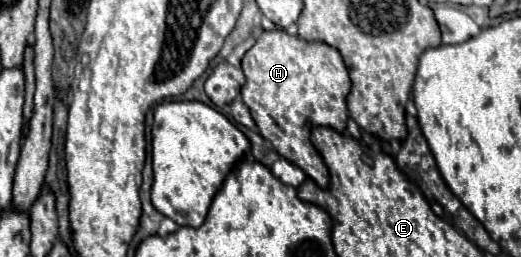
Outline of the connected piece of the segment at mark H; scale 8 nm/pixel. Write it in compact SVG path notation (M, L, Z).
M273 30L273 32L263 32L255 46L247 50L247 54L241 60L243 72L245 72L245 86L241 90L241 98L251 110L251 116L261 132L263 138L267 138L273 148L287 158L291 164L301 168L319 188L329 188L329 172L327 166L323 164L321 154L313 148L311 144L311 130L313 126L329 126L341 134L347 130L347 120L349 120L349 110L347 110L347 96L351 92L351 78L349 70L343 64L341 54L323 44L323 42L305 42L297 36L289 36L283 30Z

